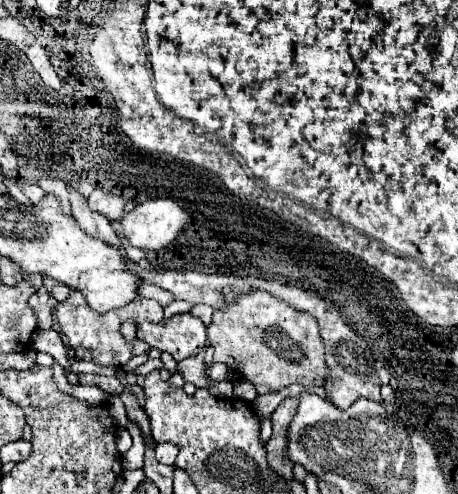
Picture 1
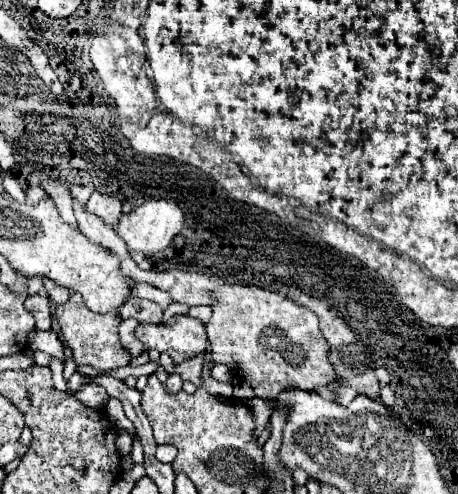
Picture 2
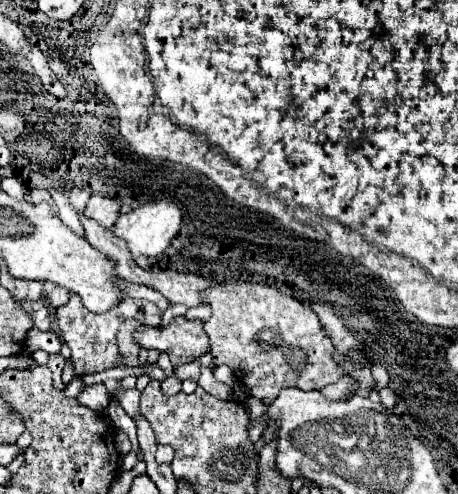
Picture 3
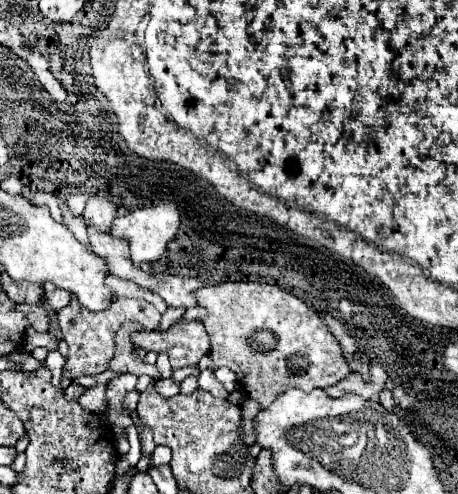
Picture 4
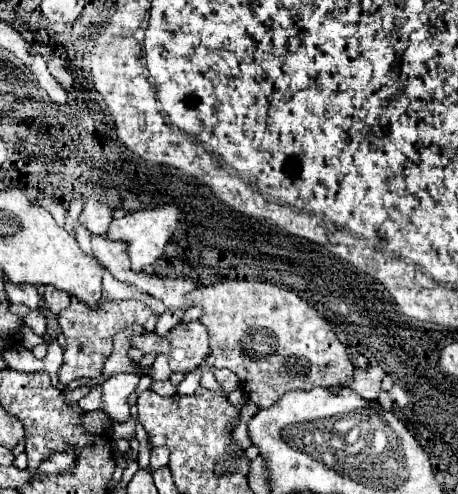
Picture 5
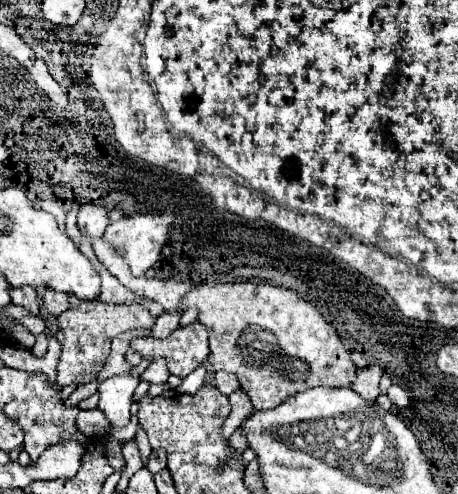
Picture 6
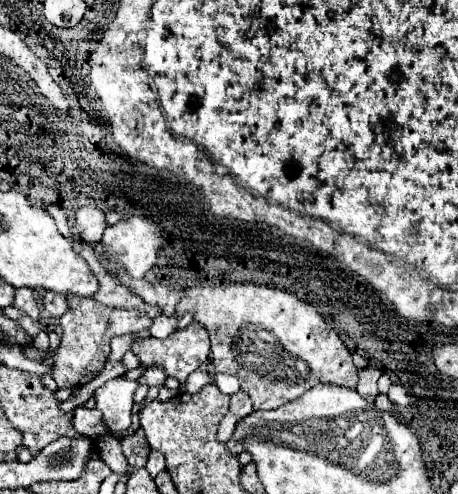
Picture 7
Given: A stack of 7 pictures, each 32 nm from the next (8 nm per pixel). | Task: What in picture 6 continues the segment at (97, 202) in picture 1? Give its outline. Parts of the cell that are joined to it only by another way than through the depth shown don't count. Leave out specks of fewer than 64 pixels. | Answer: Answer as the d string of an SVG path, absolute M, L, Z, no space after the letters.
M92 202L82 206L82 210L78 214L78 226L84 228L84 232L90 238L102 238L108 224L110 224L108 210L104 206L96 206Z

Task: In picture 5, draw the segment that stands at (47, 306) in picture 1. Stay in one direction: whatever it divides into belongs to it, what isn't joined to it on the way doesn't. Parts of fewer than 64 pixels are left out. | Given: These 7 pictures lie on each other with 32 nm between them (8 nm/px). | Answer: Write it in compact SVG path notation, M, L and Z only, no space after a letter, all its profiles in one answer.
M18 304L18 306L12 306L12 312L20 314L26 322L26 326L30 326L36 334L46 334L46 316L42 312L42 308L28 308L24 304Z

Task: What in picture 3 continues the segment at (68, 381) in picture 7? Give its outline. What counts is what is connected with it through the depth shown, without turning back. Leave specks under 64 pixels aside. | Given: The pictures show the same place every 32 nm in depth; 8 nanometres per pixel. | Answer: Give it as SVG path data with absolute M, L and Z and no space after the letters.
M76 294L70 296L70 302L66 306L60 306L56 310L56 316L58 316L58 322L62 326L62 338L72 350L70 360L74 362L74 370L80 376L82 374L102 372L102 370L118 366L120 352L118 352L118 344L116 344L116 334L118 334L118 326L126 318L134 318L134 320L138 320L144 326L160 326L160 320L162 320L162 312L158 310L158 306L148 302L148 300L124 298L112 310L108 310L104 314L92 314L88 308L82 306L80 296L76 296Z

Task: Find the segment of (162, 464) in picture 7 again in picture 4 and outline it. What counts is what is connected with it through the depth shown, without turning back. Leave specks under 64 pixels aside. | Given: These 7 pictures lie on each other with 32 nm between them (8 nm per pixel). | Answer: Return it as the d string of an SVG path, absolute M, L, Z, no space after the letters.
M156 446L152 460L154 464L168 464L172 460L172 450L168 446Z

